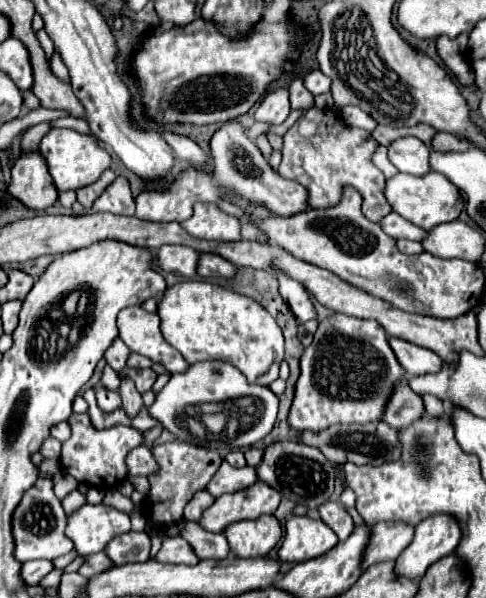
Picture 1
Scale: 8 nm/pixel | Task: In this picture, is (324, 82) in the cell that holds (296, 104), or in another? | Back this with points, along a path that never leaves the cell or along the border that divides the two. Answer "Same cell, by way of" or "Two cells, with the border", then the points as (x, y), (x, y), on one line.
Two cells, with the border (303, 79), (303, 86), (314, 97)

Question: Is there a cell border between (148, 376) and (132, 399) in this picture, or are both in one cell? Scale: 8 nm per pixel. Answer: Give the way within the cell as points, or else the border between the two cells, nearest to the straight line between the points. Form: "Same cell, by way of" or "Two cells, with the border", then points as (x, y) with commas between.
Two cells, with the border (121, 378), (132, 380), (135, 383), (136, 389), (142, 395)

